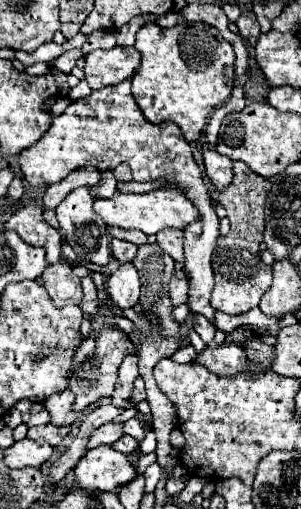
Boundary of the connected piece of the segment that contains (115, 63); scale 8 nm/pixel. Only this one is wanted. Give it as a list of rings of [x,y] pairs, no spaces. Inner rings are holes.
[[[114,47],[110,51],[92,51],[86,57],[86,81],[92,89],[118,85],[130,79],[140,67],[140,53],[136,47]]]

